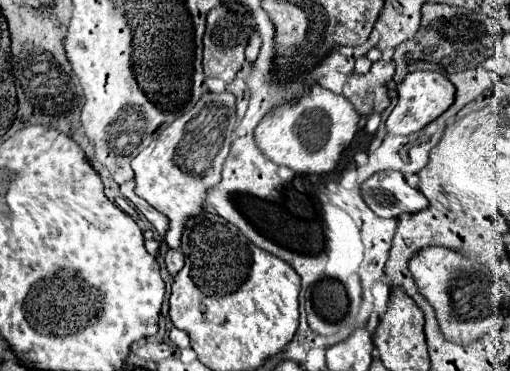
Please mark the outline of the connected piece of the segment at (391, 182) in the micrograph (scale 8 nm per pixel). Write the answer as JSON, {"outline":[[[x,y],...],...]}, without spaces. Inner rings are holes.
{"outline":[[[377,172],[361,184],[361,196],[369,210],[381,218],[395,218],[403,212],[427,208],[425,196],[405,184],[401,172]]]}

